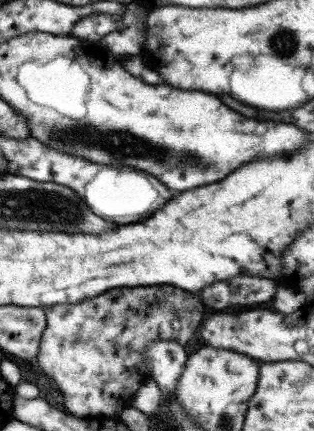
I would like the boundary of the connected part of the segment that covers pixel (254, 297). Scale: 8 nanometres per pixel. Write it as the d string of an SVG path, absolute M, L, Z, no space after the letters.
M248 276L233 277L205 286L205 289L201 289L199 297L201 303L207 307L227 309L265 303L272 299L276 289L275 280Z

